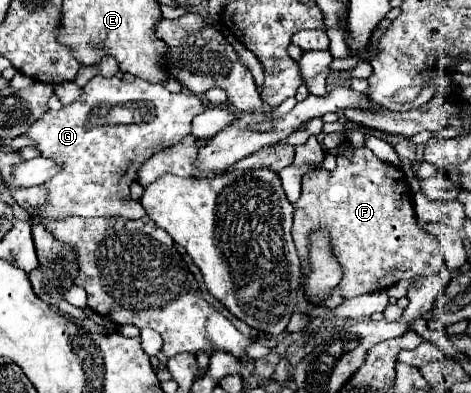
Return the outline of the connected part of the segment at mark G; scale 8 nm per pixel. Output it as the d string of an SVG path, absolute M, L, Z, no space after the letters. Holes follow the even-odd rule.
M92 77L84 87L80 97L62 107L60 111L46 111L38 121L30 125L26 131L26 137L32 139L36 145L36 151L42 157L54 159L60 167L58 175L50 177L46 181L46 203L38 207L38 215L44 219L66 219L72 215L80 217L124 217L124 219L140 219L144 215L144 207L140 203L134 203L130 199L130 183L138 179L138 171L150 155L156 155L158 151L176 145L186 133L192 123L192 117L202 113L204 105L196 95L188 93L170 93L162 85L146 83L144 79L124 81L120 77ZM116 105L128 107L132 113L132 123L116 123L108 117L108 111L116 111Z

